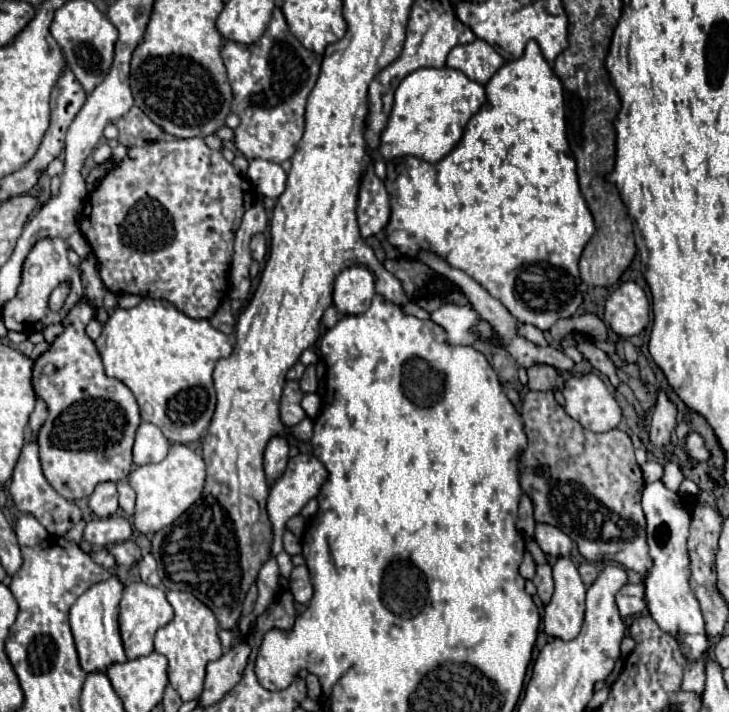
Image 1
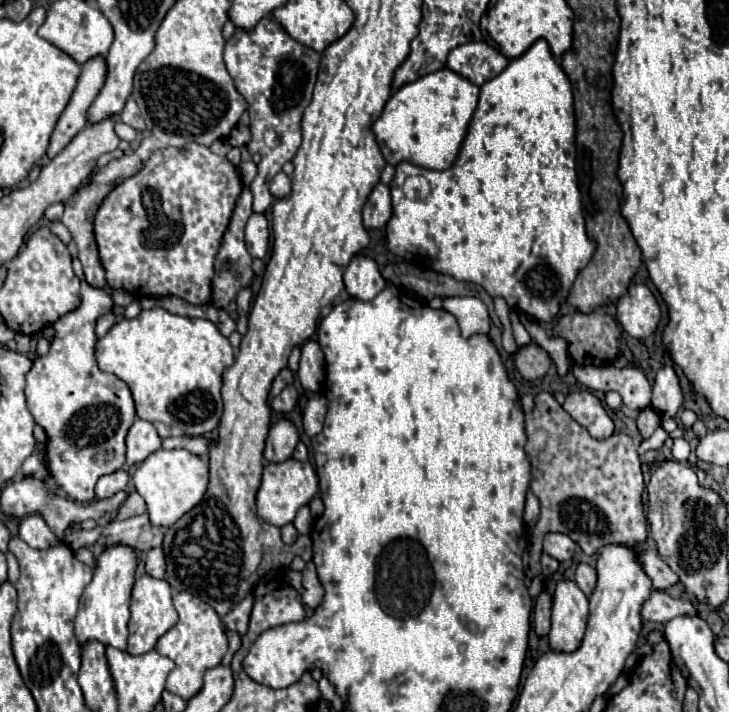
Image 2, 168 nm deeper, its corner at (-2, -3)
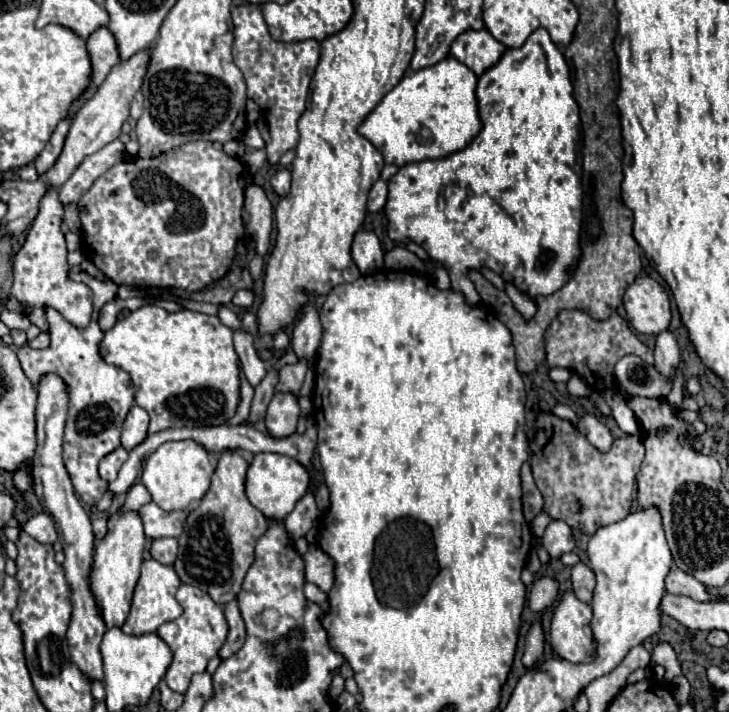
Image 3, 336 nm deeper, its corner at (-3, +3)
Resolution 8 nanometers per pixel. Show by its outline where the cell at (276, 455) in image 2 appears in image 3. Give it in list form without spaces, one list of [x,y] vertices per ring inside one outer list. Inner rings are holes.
[[[276,393],[268,405],[266,427],[274,437],[286,437],[296,431],[296,421],[300,417],[298,397],[292,393]]]

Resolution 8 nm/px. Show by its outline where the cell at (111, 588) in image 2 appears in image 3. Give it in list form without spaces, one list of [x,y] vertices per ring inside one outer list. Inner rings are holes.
[[[114,511],[108,517],[108,533],[96,545],[94,563],[90,573],[92,593],[102,607],[102,617],[108,627],[120,627],[130,611],[132,593],[140,577],[140,565],[144,559],[146,535],[142,529],[142,517],[138,511]]]

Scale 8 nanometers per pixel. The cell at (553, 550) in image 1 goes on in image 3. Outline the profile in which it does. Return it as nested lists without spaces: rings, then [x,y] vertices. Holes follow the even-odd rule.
[[[552,521],[542,535],[542,545],[552,559],[558,559],[564,553],[570,553],[574,549],[572,529],[564,521]]]

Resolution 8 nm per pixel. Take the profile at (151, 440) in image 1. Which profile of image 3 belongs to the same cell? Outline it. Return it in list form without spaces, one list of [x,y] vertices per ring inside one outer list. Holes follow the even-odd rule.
[[[134,405],[122,425],[122,447],[126,451],[132,451],[136,445],[140,445],[148,435],[148,413]]]

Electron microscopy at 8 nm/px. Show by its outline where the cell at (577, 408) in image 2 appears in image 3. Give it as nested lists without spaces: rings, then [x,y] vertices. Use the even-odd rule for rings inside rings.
[[[584,413],[584,417],[578,419],[576,429],[578,429],[580,433],[584,433],[584,437],[588,437],[588,441],[590,441],[596,449],[600,449],[600,453],[606,453],[606,451],[610,449],[610,445],[612,445],[612,435],[610,435],[608,427],[606,427],[602,421],[598,421],[594,415]]]

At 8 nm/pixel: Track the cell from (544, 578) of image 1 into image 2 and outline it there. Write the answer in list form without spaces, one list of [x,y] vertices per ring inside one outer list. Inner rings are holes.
[[[541,591],[535,603],[535,631],[537,635],[549,633],[549,619],[551,619],[551,595],[547,591]]]

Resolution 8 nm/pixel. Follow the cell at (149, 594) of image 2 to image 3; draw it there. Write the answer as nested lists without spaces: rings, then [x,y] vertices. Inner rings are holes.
[[[146,559],[142,563],[142,575],[140,575],[140,579],[136,583],[130,613],[128,613],[128,619],[122,625],[122,631],[130,633],[130,635],[154,633],[162,623],[178,619],[182,615],[182,607],[174,597],[178,587],[180,587],[180,579],[178,579],[172,565],[162,565],[156,559]]]

